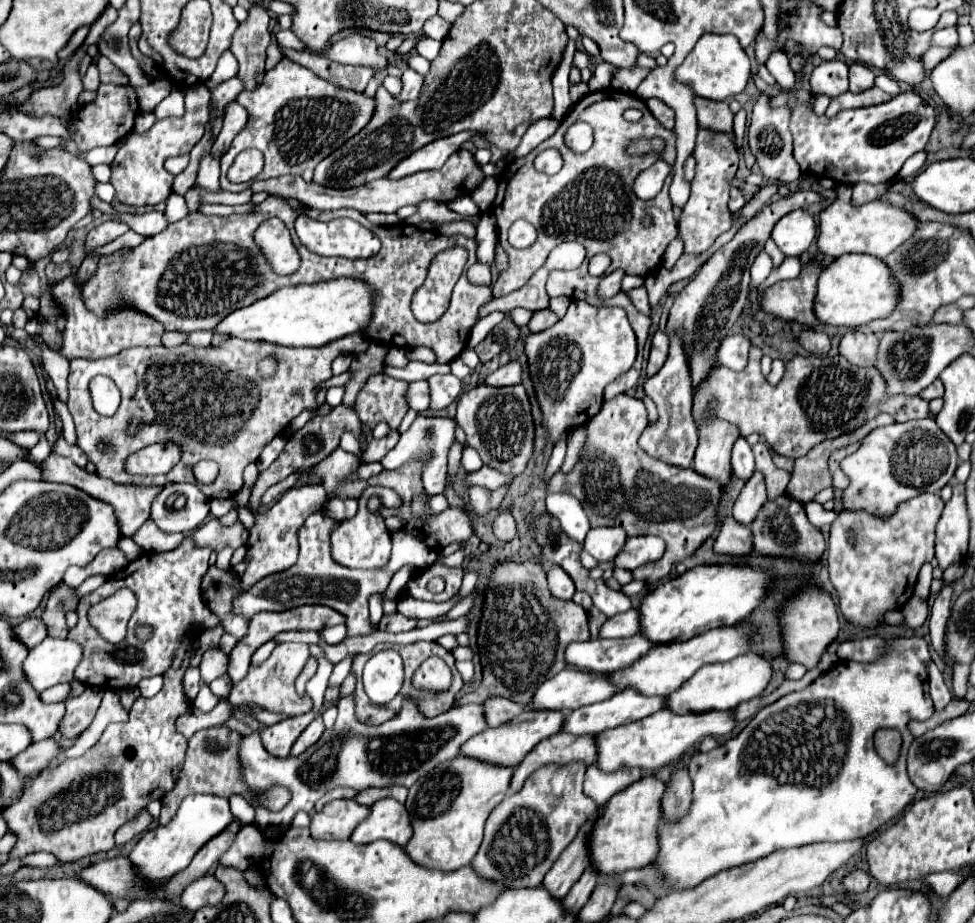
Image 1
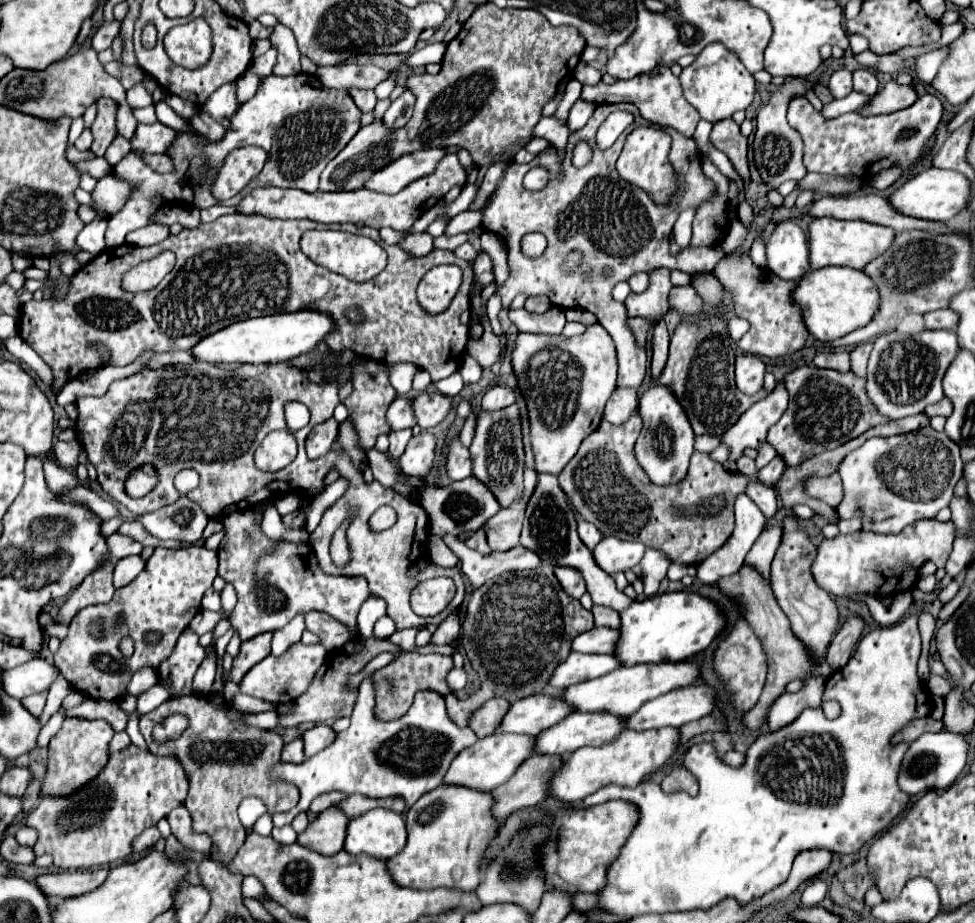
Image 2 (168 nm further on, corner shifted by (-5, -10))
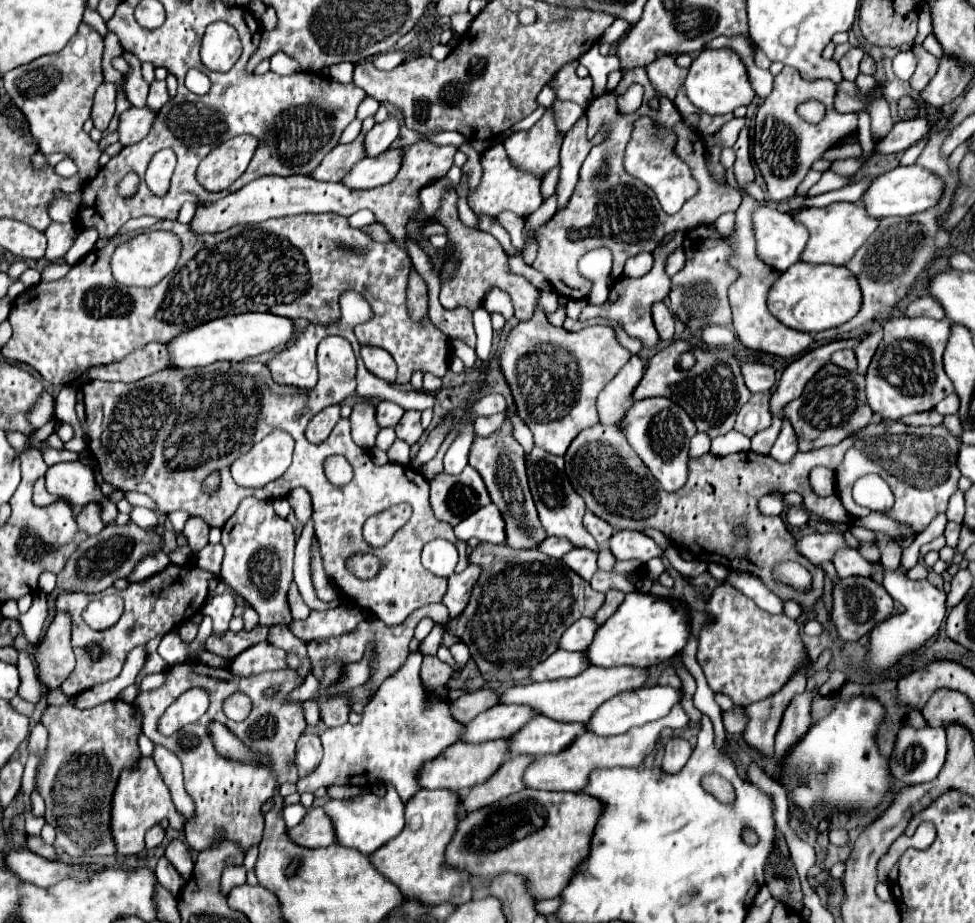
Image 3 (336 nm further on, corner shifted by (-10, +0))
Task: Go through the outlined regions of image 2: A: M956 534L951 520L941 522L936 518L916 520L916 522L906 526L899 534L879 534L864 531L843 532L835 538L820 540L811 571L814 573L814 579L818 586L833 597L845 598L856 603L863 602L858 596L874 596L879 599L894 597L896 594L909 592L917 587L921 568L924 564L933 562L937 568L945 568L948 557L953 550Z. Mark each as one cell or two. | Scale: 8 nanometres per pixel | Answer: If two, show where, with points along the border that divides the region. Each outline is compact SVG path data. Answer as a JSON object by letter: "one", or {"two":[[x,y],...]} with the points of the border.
{"A":"one"}

